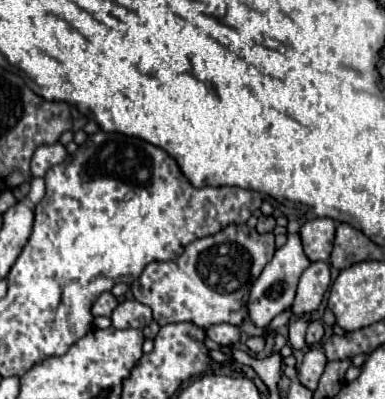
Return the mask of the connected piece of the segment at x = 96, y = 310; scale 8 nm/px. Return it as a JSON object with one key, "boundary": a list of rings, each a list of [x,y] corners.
{"boundary":[[[101,293],[97,301],[91,305],[93,315],[111,315],[111,311],[117,307],[117,299],[111,293]]]}

